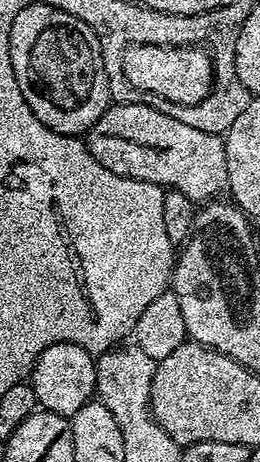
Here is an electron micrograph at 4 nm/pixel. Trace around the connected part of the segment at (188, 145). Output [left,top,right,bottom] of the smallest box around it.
[85,102,227,202]

